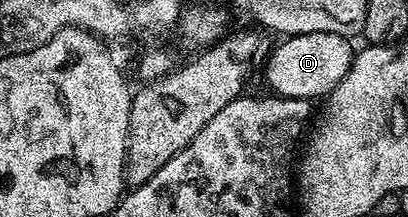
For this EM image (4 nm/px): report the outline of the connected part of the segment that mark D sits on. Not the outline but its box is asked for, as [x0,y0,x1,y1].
[263,33,355,100]

